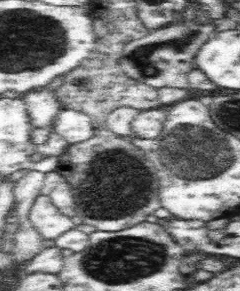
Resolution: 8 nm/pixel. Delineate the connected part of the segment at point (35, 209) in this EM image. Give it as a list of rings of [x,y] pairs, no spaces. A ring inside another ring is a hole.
[[[38,196],[29,210],[29,219],[44,240],[55,241],[64,232],[75,228],[70,217],[64,216],[48,196]]]

